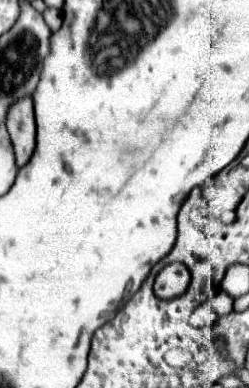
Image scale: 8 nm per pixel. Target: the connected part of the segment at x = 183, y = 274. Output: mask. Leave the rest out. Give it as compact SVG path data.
M182 263L166 265L154 281L154 293L160 299L174 299L182 295L190 285L190 271Z

